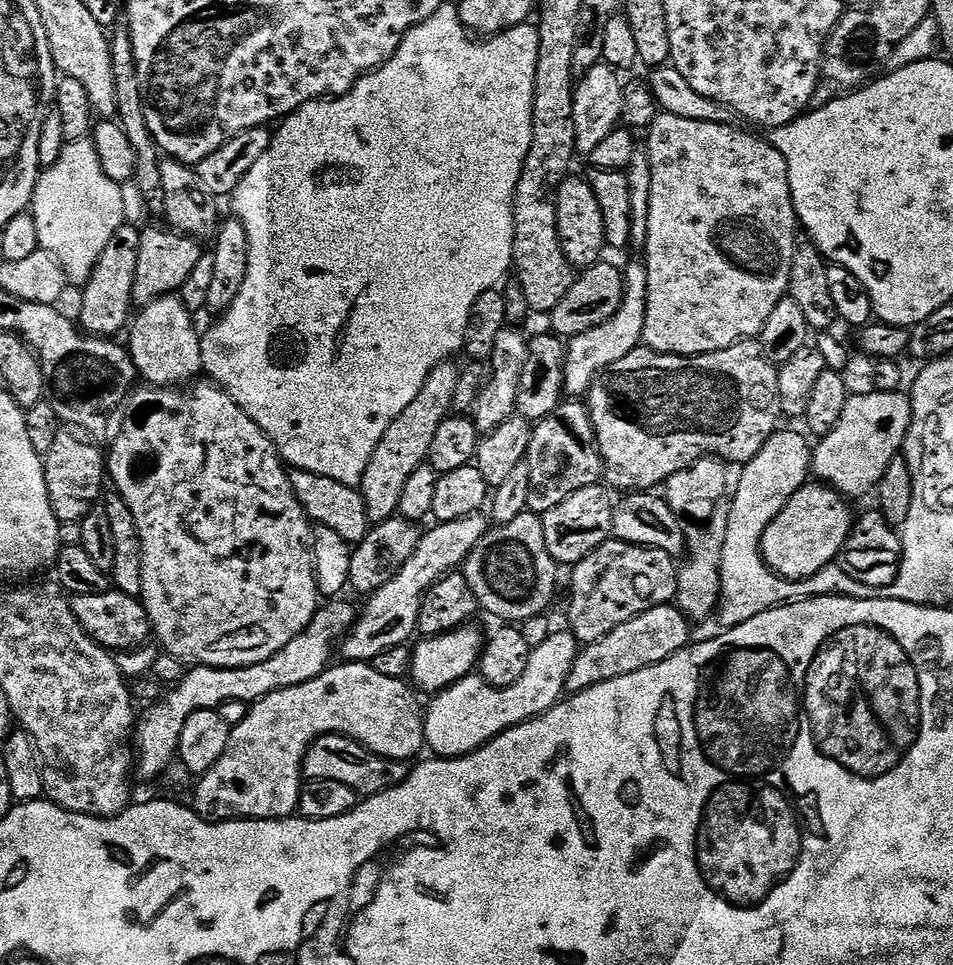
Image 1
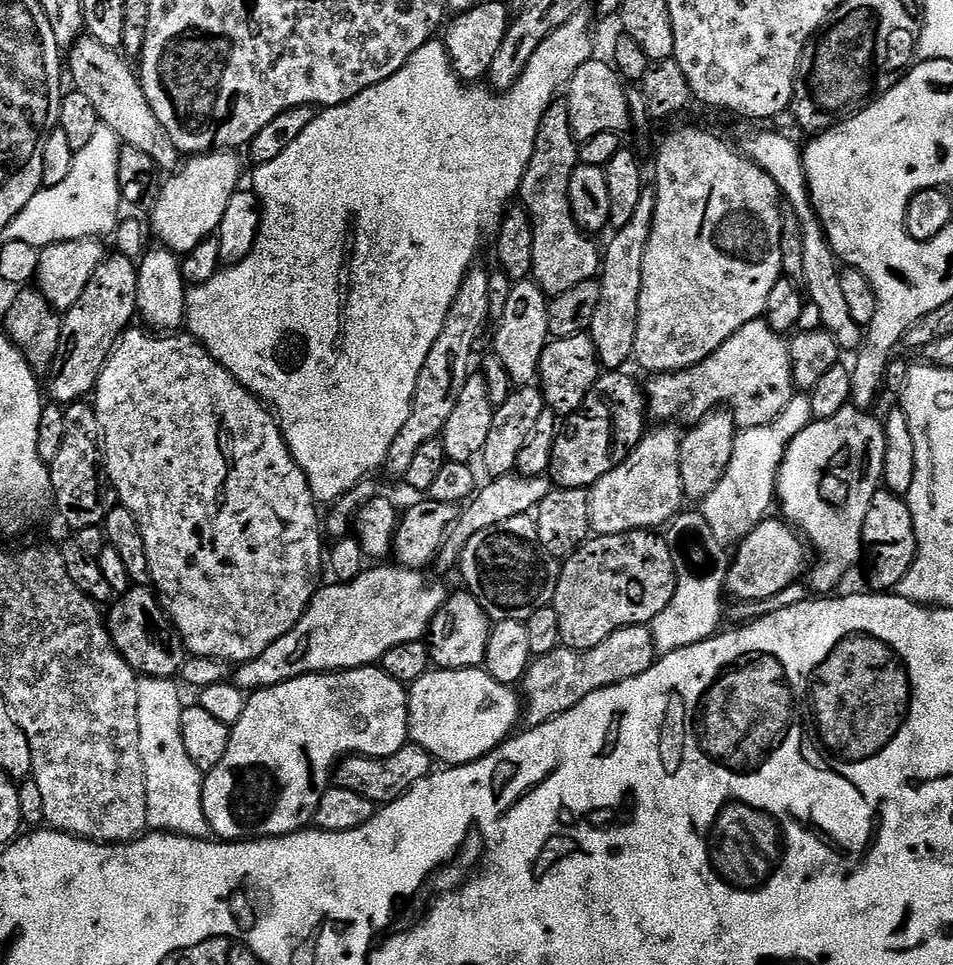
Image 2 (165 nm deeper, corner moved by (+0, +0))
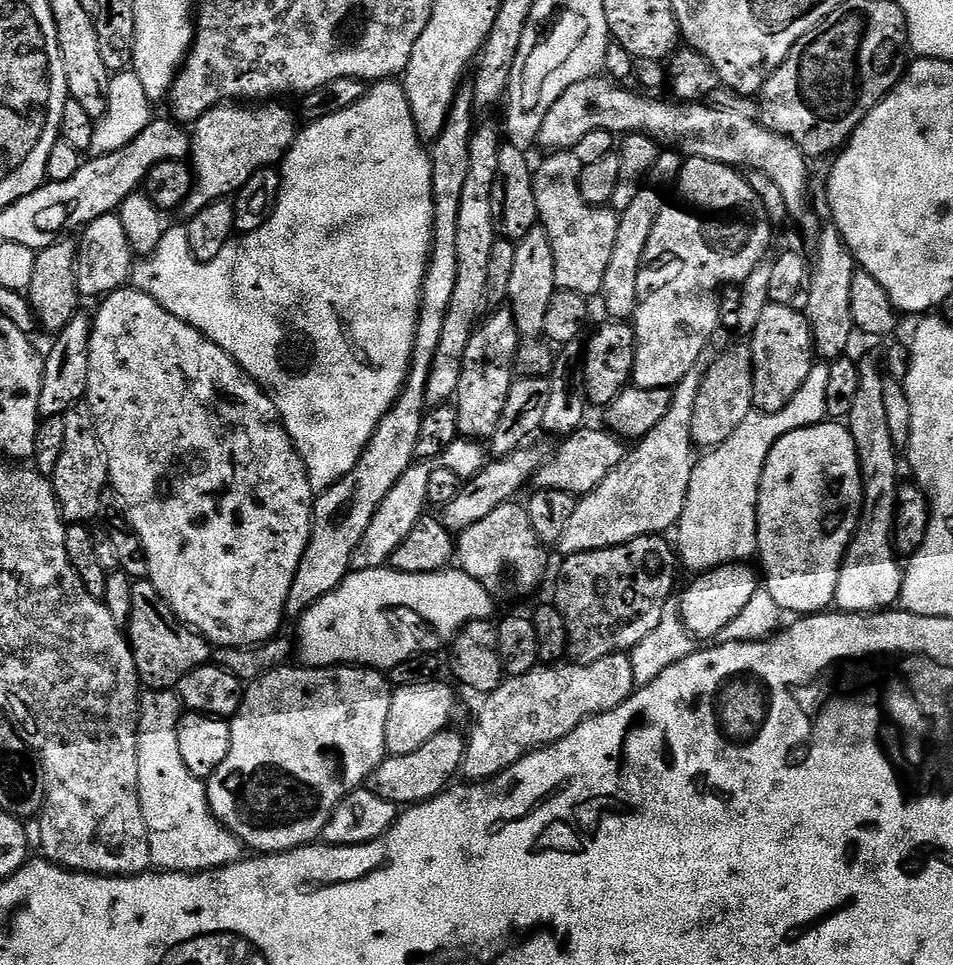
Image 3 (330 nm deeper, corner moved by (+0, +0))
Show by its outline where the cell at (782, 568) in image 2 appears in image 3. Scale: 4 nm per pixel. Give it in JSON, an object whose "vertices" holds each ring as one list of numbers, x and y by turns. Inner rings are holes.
{"vertices":[[741,562,739,564,723,564,720,568,710,568,706,572,701,572,695,577,696,581,681,594,678,602,680,609,680,616,684,619,684,624,691,631,697,641,708,642,711,638,719,637,722,626,726,626,734,618,738,618,738,614,742,614,742,610,746,610,747,603,750,598,758,594,756,588,756,576,758,580,758,572,756,572,747,563]]}

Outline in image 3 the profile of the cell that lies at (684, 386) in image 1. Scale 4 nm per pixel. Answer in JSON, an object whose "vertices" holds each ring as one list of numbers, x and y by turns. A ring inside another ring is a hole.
{"vertices":[[769,303,758,318,758,326,750,337,750,355,754,369,754,404,761,413,782,410,794,394,801,389,803,382,814,363,812,331,803,311,786,304]]}

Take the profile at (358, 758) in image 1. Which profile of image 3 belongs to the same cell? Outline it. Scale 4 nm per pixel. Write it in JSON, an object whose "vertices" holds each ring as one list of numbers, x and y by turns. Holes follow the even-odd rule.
{"vertices":[[445,730,434,734,434,738,430,738,430,742,426,742,421,748,410,754,388,756,372,772,371,791,397,806,421,804,424,800,433,800,435,796,440,795,457,779,455,776,458,776,464,762,465,733,452,731]]}

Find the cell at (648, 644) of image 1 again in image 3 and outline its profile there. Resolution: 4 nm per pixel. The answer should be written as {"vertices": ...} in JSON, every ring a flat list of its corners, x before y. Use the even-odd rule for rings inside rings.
{"vertices":[[615,652,589,664,564,663,537,663,536,667,526,674,508,676,504,683,498,686,498,690,483,697,484,705,476,716,476,725,473,726,472,733,469,731,466,736,462,765,462,776,465,781,479,782,492,779,502,770,514,766,514,762,518,762,529,752,535,752,537,748,545,748,547,744,566,738,566,734,575,730,583,720,589,720,592,716,600,716,603,712,622,706,622,702,626,702,626,698,630,698,638,687,634,682,634,666,628,652]]}

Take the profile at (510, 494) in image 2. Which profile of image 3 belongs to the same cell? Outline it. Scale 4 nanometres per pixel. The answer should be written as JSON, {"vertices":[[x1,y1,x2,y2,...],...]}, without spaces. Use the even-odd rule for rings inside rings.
{"vertices":[[584,426,565,439,564,445,556,452,553,460,545,459,534,477,537,489,546,492,568,492,571,496,582,497,592,492,610,474,610,470,622,463,626,455,626,444,611,431,599,432,596,428]]}

